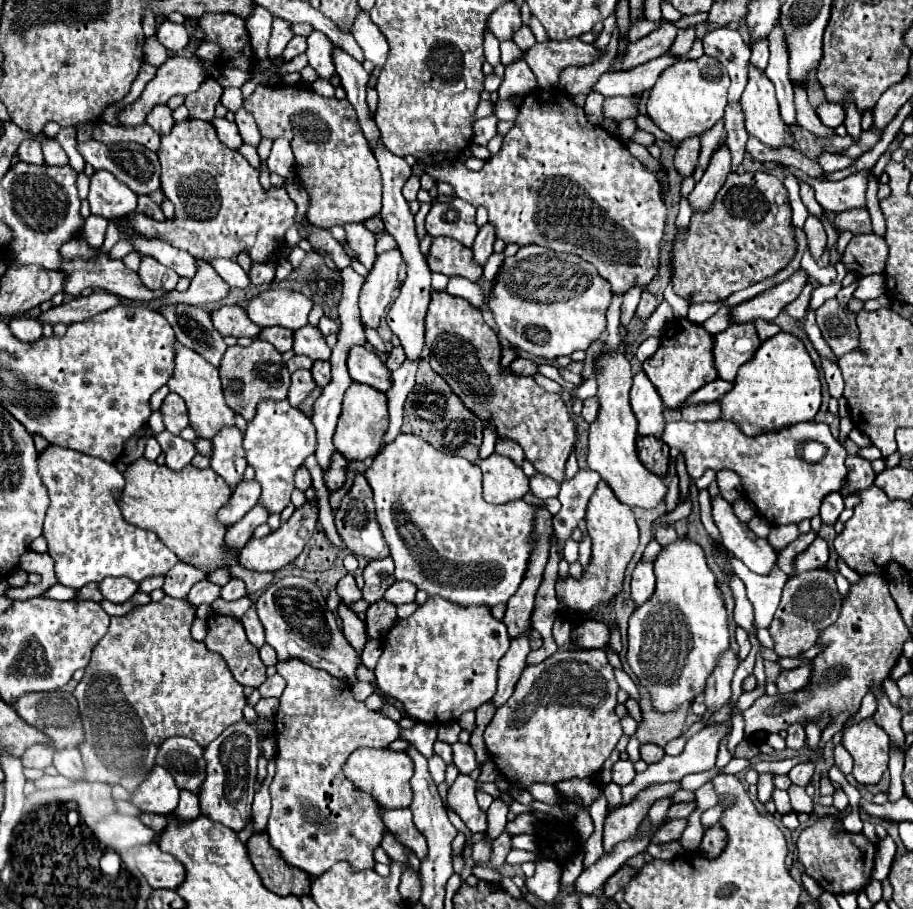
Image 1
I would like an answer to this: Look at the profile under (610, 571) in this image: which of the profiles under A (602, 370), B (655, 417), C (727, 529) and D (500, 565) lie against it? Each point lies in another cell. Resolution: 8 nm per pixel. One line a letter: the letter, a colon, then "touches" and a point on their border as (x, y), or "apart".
A: touches (615, 493)
B: apart
C: apart
D: apart

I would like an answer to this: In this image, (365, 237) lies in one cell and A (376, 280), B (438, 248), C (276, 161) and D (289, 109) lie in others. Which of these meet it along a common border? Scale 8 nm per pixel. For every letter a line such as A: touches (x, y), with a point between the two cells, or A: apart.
A: touches (374, 262)
B: apart
C: apart
D: touches (353, 223)

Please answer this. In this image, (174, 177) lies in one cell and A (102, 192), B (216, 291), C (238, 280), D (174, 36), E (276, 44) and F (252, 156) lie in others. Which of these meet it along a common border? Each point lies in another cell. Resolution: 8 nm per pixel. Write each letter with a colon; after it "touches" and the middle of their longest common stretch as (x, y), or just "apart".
A: touches (127, 215)
B: touches (202, 259)
C: touches (222, 257)
D: apart
E: apart
F: touches (247, 161)

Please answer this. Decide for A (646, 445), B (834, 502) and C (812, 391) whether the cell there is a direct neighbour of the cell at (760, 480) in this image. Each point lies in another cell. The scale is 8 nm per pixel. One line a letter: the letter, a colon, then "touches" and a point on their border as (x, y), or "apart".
A: touches (664, 443)
B: touches (824, 496)
C: touches (765, 431)

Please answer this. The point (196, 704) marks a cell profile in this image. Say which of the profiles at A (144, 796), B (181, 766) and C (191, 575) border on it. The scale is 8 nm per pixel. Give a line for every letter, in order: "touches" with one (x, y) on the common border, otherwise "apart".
A: touches (144, 777)
B: touches (174, 736)
C: touches (176, 597)

